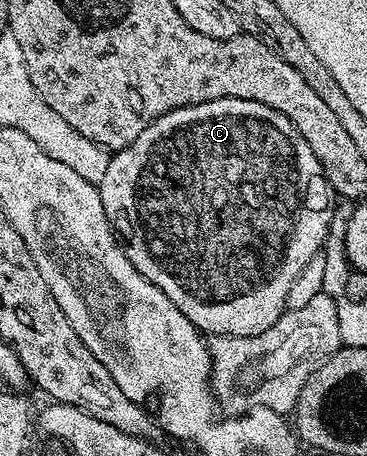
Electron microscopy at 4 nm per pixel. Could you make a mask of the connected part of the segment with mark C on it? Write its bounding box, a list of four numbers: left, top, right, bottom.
[98,98,333,336]

